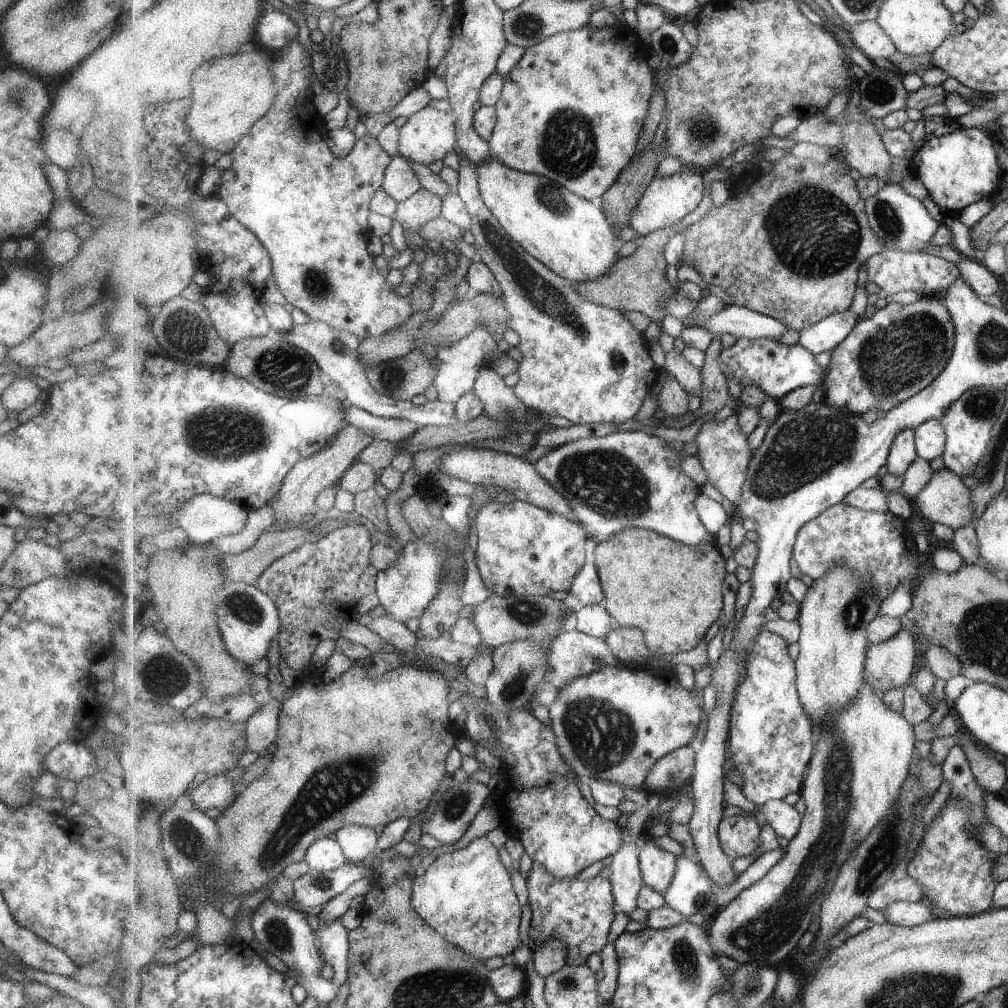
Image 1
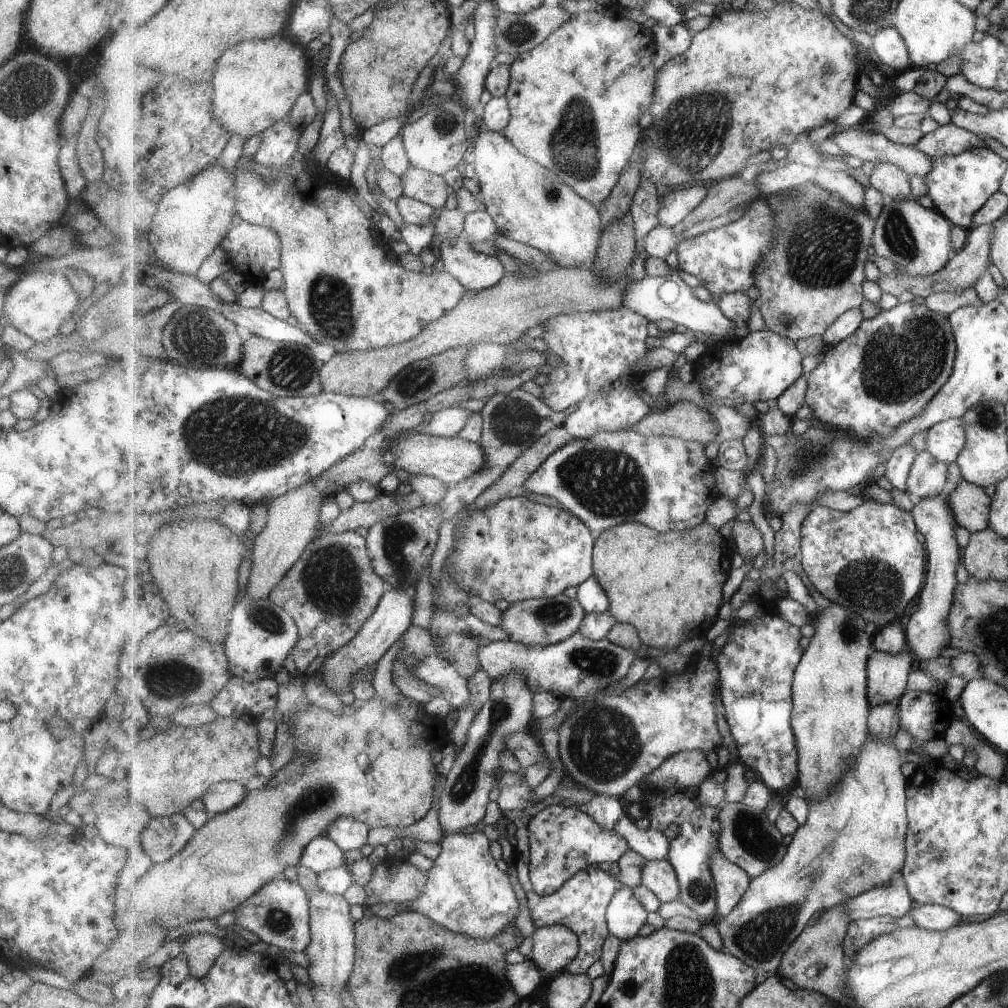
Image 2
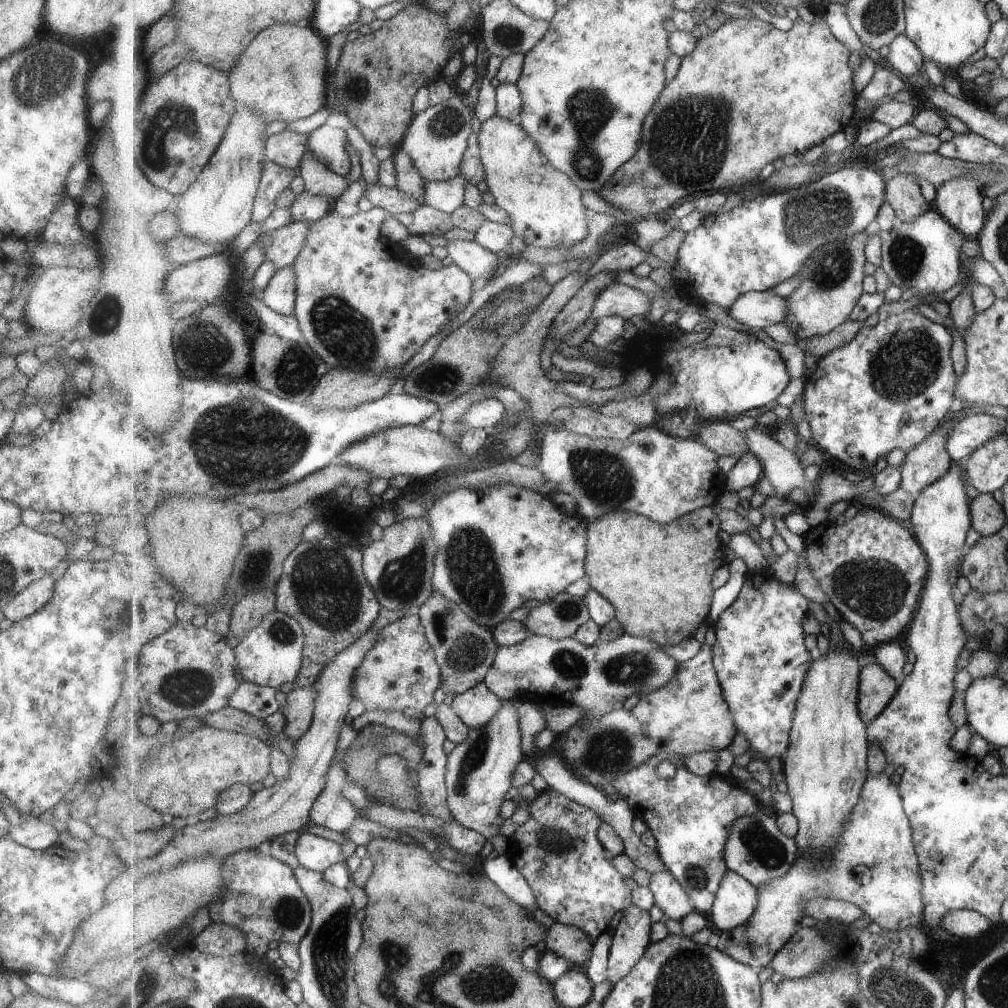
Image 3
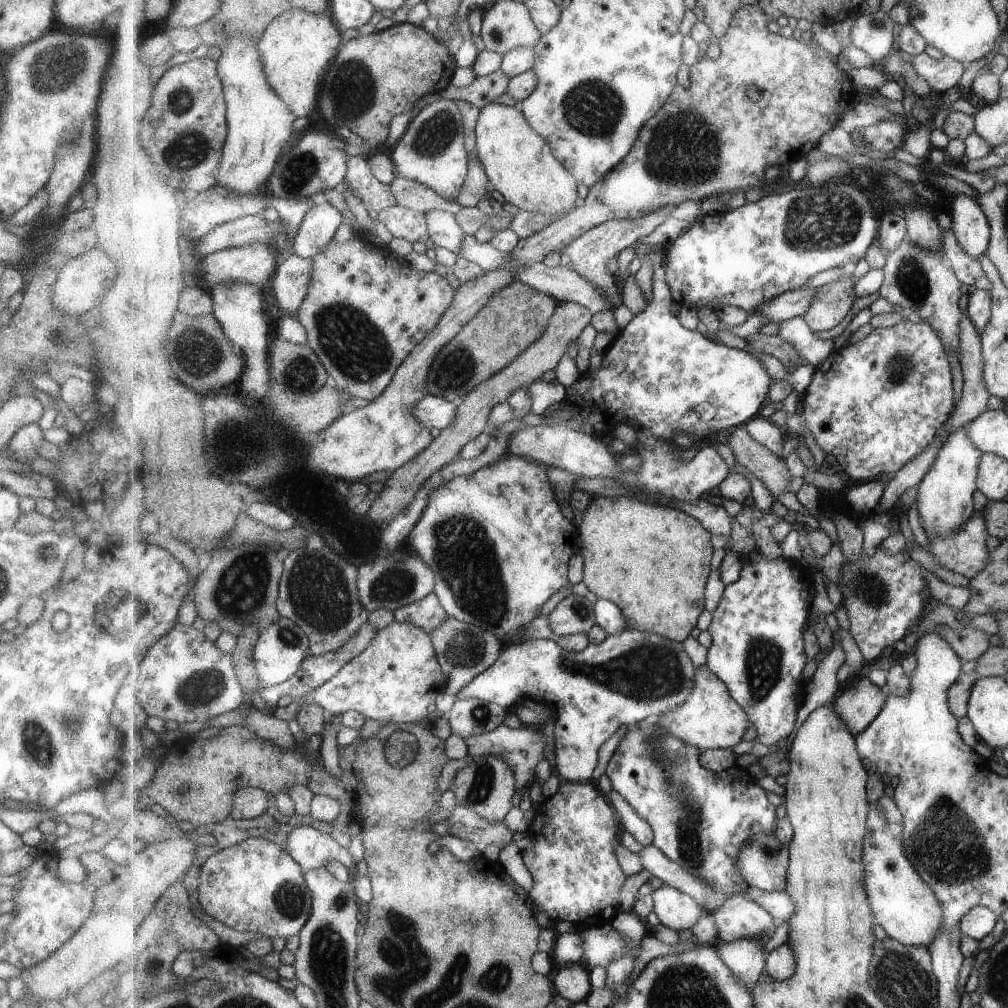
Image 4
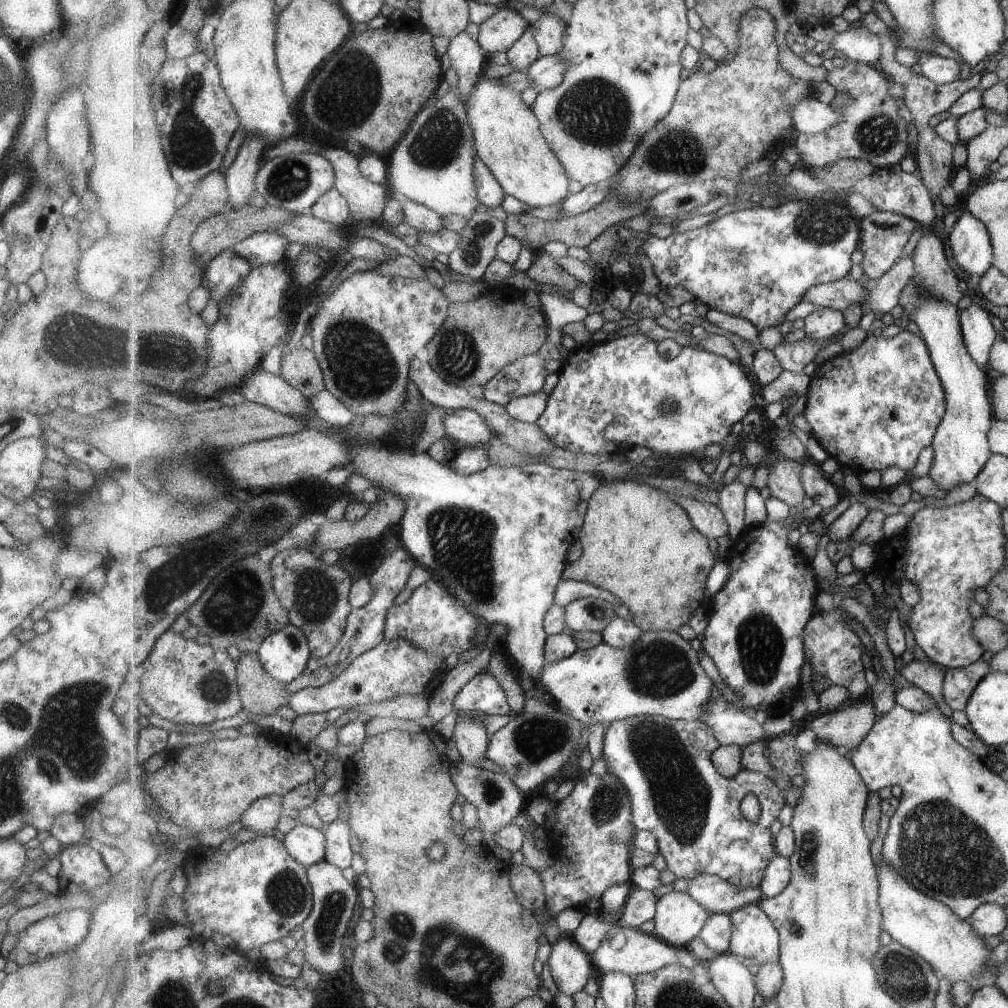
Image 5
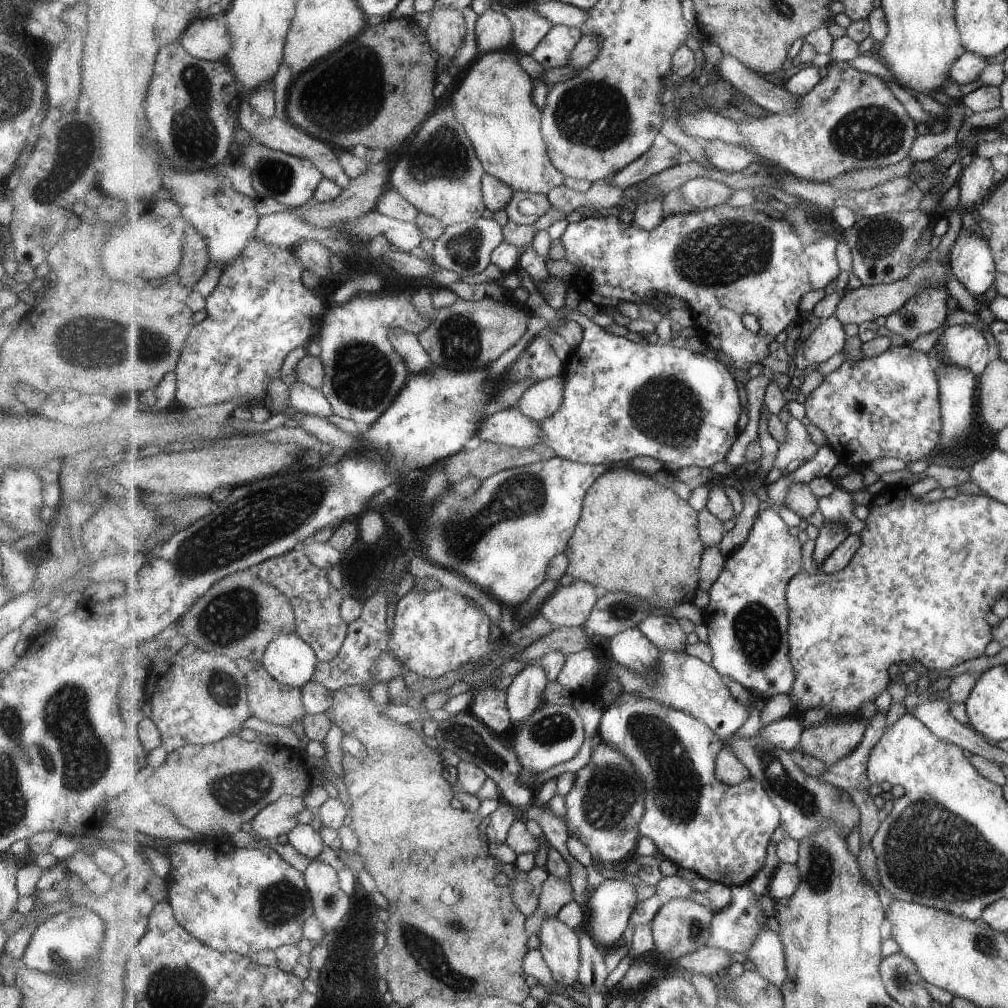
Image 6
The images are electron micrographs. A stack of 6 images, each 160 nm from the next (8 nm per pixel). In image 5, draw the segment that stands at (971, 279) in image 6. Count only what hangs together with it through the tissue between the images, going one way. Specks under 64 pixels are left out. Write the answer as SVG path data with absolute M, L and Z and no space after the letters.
M966 207L948 235L954 259L963 271L981 278L994 261L994 248L988 226Z

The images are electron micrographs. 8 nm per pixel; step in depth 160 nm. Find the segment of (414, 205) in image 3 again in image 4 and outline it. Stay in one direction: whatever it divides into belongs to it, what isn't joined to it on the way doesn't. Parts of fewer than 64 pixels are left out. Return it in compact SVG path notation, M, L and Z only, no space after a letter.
M363 154L348 156L347 166L348 173L344 182L363 201L367 210L381 212L383 208L398 204L390 185L381 182L373 174L368 159Z

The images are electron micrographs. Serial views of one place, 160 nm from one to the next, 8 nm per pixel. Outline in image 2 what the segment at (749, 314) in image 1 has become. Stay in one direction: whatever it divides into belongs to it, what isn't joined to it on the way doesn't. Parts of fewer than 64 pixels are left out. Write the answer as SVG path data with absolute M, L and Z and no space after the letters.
M675 270L665 276L645 276L641 281L633 282L623 296L623 305L649 321L670 320L674 325L683 325L687 330L701 333L705 337L722 337L723 341L726 340L725 336L732 334L733 329L744 327L750 330L749 320L735 322L723 314L718 303L703 302L693 296L691 286Z

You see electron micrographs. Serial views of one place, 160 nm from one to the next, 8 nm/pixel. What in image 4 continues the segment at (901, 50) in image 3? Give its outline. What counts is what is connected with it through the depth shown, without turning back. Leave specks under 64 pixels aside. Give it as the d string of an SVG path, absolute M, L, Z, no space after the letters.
M919 53L912 62L917 74L930 82L933 90L943 94L949 88L958 87L959 80L963 78L968 63L944 57L931 58L929 54Z

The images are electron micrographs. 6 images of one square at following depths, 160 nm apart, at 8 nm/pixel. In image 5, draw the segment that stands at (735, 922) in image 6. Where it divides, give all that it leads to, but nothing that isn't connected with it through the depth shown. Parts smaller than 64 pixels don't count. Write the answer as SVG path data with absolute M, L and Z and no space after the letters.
M712 913L699 937L706 946L720 955L730 950L733 935L734 924L731 915Z

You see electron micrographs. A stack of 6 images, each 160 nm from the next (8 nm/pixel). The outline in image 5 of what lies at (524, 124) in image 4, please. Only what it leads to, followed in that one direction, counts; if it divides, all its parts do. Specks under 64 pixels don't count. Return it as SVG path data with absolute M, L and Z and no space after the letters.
M482 75L476 89L473 89L467 110L477 156L493 171L507 195L518 198L530 208L553 206L569 196L568 171L542 133L540 118L531 106L523 102L520 92L506 85L501 78L484 78Z

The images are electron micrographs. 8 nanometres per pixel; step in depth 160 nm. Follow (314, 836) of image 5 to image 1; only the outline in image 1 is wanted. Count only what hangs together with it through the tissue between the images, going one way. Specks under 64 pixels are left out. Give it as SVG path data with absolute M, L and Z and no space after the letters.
M334 836L320 838L306 852L306 861L311 869L319 872L335 870L348 862L339 841Z

